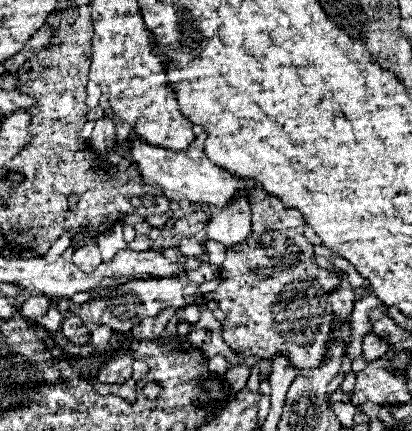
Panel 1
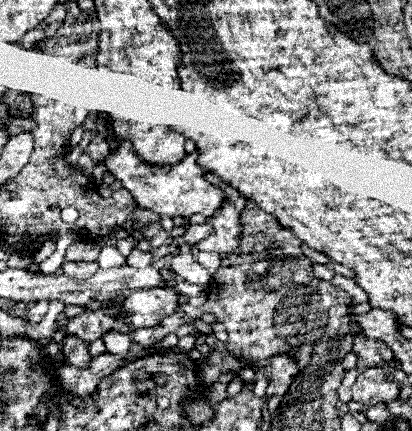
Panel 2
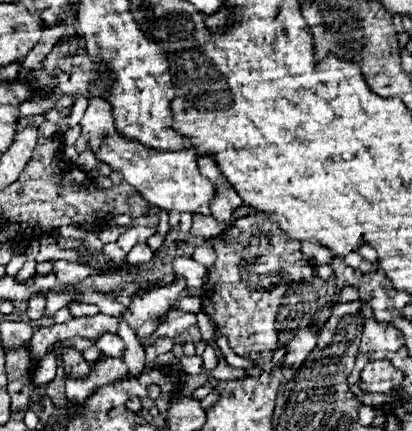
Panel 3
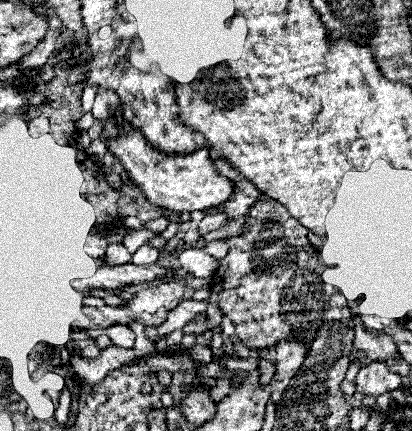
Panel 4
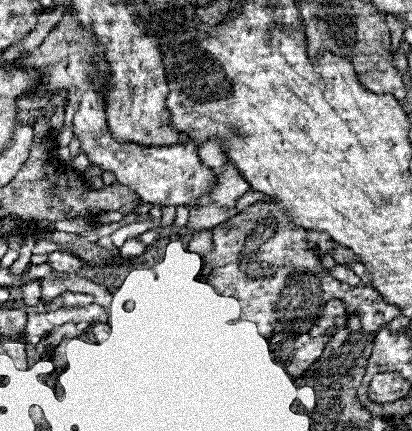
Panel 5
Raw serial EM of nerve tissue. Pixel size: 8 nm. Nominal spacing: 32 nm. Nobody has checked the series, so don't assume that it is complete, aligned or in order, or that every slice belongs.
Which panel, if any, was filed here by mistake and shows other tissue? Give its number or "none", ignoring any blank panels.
none

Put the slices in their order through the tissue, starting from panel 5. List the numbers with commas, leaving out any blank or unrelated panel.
5, 3, 4, 2, 1

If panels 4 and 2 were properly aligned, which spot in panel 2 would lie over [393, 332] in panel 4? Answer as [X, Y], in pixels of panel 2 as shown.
[392, 340]

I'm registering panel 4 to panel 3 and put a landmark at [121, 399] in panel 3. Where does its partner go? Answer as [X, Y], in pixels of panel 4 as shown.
[134, 385]

